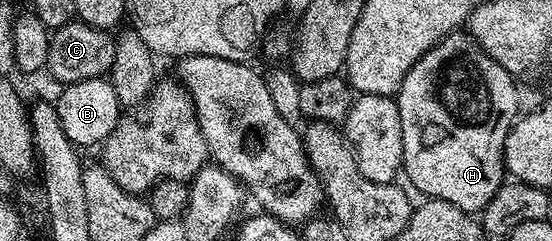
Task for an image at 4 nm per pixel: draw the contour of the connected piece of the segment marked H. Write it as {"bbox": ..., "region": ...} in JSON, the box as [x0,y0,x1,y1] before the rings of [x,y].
{"bbox":[394,30,521,213],"region":[[[460,30],[452,32],[450,35],[445,36],[444,39],[439,40],[433,48],[426,50],[426,54],[422,54],[422,58],[418,58],[418,62],[414,62],[414,66],[410,66],[400,91],[396,93],[394,99],[398,106],[398,118],[402,118],[402,154],[404,155],[402,172],[405,177],[408,175],[409,182],[421,192],[421,197],[445,200],[454,206],[458,206],[463,212],[483,213],[485,206],[490,202],[490,198],[494,198],[494,194],[498,194],[500,185],[505,183],[506,180],[504,143],[513,124],[518,119],[518,113],[521,111],[520,92],[516,89],[516,84],[517,81],[506,69],[498,66],[498,62],[494,62],[494,58],[490,58],[490,54],[486,54],[480,49],[471,36]]]}

